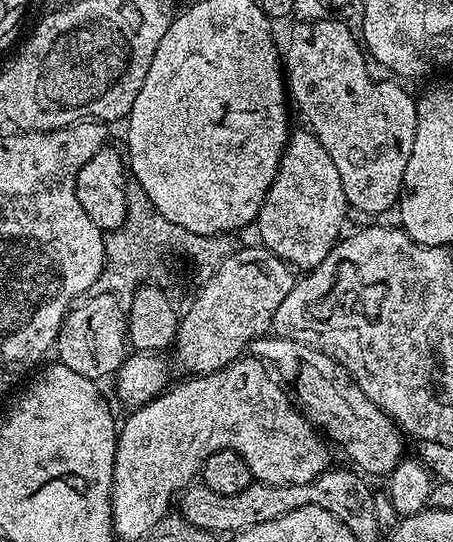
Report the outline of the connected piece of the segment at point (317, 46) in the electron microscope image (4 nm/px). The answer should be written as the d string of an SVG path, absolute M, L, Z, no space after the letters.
M329 17L313 23L297 22L282 51L282 70L286 76L286 91L291 102L304 114L303 121L322 148L330 155L341 177L346 201L353 212L380 215L397 206L404 189L406 161L414 149L414 133L418 129L417 100L399 82L371 83L368 80L368 63L361 40L344 23Z

